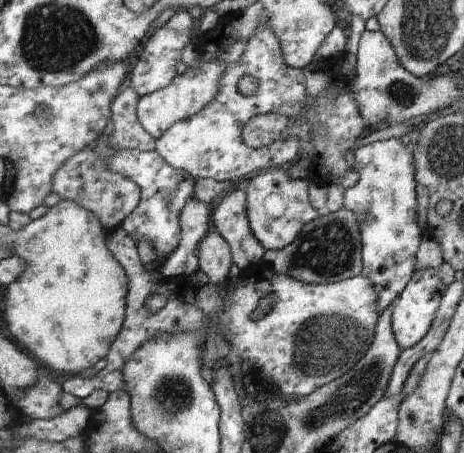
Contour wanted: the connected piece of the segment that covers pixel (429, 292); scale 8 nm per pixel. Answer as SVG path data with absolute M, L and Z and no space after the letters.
M421 269L421 271L413 272L405 289L394 299L393 313L391 314L393 333L402 350L415 347L427 335L447 288L448 284L441 281L438 269Z

